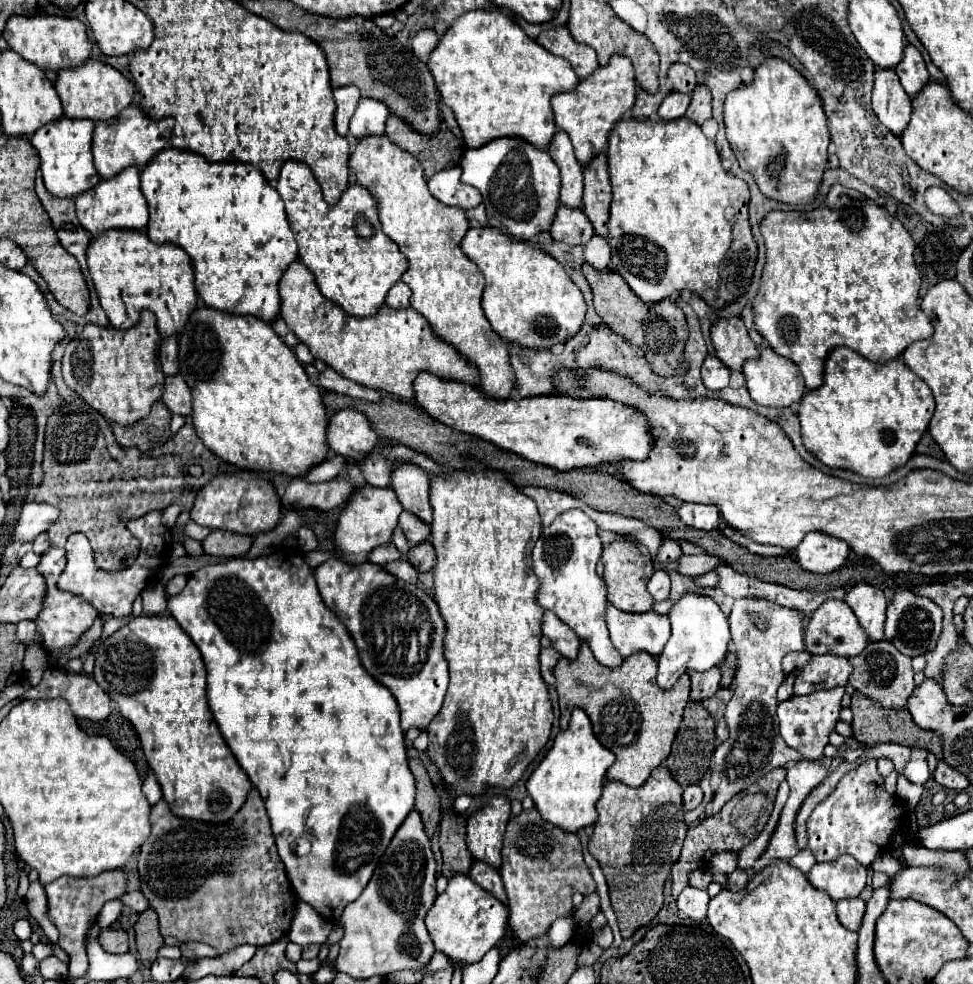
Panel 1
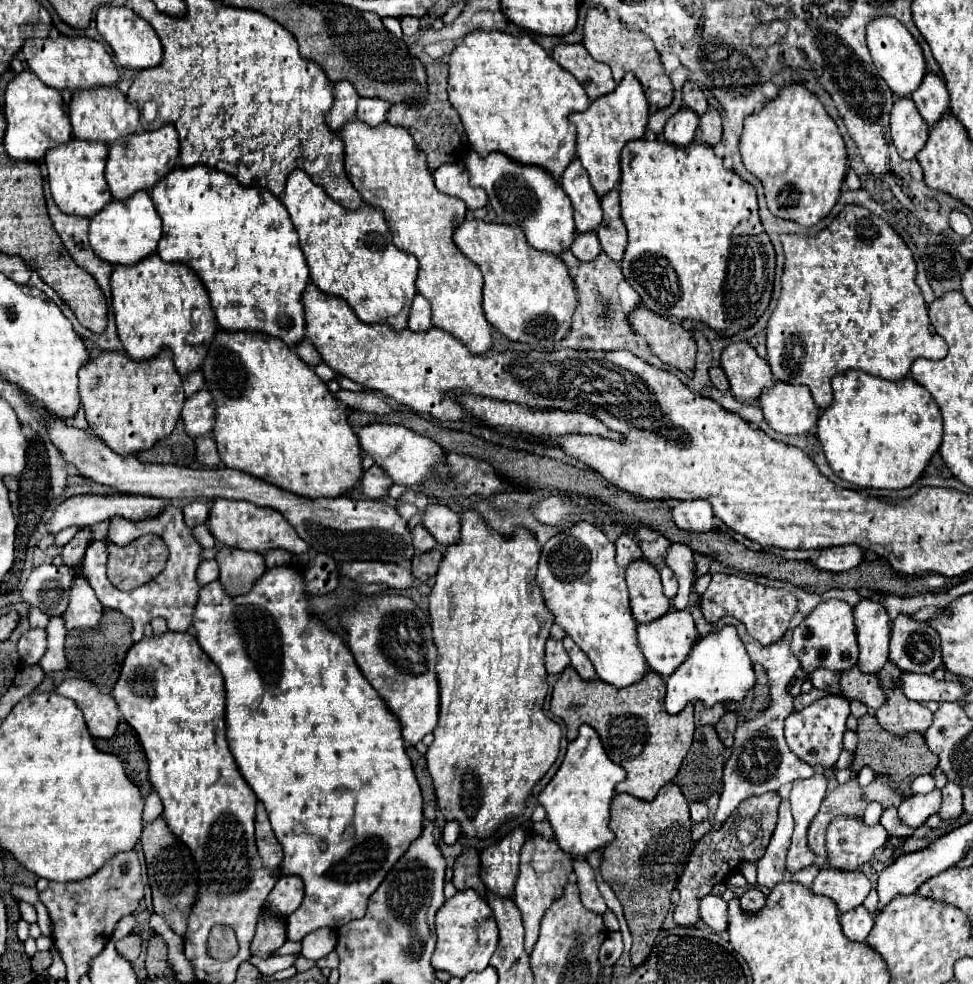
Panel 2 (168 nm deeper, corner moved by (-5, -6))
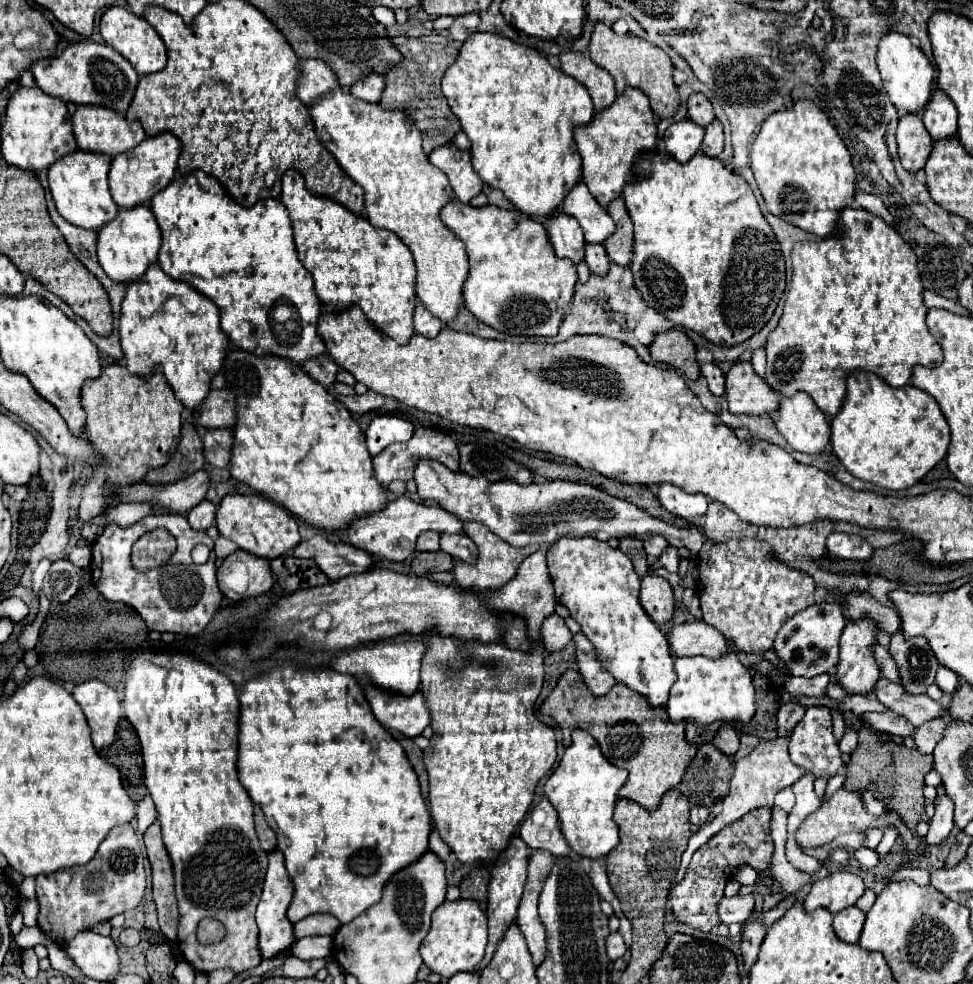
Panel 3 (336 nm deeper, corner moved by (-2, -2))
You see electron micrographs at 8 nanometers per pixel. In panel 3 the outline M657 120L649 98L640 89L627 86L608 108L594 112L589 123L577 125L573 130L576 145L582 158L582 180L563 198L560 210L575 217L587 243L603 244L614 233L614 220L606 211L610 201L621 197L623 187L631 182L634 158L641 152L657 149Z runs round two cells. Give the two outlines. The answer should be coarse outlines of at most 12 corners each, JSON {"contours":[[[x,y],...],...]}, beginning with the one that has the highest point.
{"contours":[[[627,86],[573,130],[582,180],[605,207],[657,149],[649,98]],[[584,182],[572,186],[560,210],[576,218],[587,243],[603,244],[614,220]]]}

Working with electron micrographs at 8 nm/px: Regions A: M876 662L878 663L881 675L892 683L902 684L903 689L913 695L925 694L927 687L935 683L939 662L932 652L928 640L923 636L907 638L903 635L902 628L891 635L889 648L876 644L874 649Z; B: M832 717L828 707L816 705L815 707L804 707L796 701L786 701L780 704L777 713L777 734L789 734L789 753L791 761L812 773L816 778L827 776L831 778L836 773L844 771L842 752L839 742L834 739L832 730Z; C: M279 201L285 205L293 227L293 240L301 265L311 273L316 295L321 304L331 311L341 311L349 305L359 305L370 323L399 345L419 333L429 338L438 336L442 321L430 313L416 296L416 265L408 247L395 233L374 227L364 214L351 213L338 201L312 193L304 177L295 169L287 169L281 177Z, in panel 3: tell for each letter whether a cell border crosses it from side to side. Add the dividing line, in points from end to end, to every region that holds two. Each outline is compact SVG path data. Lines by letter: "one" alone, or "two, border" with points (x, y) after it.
A: two, border (889, 648), (888, 652), (897, 665), (901, 676), (901, 683)
B: two, border (807, 708), (790, 731), (790, 734)
C: two, border (417, 300), (412, 316), (412, 325), (415, 331)

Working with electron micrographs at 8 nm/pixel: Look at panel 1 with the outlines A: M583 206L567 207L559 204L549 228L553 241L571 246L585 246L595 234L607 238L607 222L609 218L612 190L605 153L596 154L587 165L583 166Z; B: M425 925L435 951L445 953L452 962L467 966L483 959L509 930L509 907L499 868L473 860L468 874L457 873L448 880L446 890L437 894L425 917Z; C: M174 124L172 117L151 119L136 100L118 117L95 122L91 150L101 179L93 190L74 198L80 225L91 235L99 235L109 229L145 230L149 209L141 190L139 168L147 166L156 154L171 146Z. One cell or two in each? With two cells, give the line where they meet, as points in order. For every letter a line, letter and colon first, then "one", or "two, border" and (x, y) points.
A: two, border (581, 207), (583, 213), (591, 222), (595, 233)
B: two, border (466, 874), (486, 890), (506, 904)
C: two, border (139, 167), (131, 165), (113, 177), (101, 179)

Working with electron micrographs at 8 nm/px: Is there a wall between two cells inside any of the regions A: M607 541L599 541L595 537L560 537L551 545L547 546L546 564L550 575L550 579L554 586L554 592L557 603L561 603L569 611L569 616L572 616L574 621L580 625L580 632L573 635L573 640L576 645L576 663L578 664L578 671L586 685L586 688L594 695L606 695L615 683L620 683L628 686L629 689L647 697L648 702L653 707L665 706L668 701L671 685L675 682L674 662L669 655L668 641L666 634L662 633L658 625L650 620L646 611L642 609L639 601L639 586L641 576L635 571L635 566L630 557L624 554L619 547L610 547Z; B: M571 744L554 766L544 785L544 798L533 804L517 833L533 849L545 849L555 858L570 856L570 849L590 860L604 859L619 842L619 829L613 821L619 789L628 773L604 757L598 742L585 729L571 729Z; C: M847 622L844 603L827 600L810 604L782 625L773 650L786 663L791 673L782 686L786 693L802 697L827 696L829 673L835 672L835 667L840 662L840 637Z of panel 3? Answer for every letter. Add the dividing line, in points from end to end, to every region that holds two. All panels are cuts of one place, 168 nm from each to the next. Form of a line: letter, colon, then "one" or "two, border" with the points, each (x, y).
A: two, border (580, 632), (588, 639), (598, 663), (617, 682)
B: two, border (544, 797), (556, 811), (559, 830), (569, 849)
C: two, border (828, 674), (822, 673), (813, 677), (791, 676)

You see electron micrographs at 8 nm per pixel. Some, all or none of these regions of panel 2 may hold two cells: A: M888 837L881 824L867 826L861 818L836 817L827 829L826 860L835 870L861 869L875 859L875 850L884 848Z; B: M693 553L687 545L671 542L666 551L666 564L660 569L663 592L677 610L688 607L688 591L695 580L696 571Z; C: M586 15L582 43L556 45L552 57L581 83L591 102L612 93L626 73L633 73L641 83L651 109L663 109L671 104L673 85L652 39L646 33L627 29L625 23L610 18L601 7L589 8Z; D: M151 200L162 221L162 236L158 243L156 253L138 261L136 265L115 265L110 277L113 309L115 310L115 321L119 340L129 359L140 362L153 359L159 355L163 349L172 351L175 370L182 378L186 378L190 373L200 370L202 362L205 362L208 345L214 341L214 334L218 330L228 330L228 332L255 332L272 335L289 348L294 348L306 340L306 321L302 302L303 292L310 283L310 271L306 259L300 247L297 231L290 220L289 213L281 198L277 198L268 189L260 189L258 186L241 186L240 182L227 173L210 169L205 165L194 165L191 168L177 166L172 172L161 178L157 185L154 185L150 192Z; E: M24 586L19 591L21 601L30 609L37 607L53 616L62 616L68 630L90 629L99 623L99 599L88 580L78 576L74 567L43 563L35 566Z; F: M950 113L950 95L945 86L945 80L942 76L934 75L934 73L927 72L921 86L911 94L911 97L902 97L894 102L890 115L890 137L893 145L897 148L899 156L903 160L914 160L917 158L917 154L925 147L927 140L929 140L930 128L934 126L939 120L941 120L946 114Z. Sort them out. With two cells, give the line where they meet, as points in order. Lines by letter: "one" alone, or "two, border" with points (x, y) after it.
A: one
B: two, border (665, 564), (670, 568), (677, 580), (677, 590), (672, 599)
C: two, border (582, 43), (585, 50), (591, 56), (608, 66), (612, 79), (616, 83)
D: two, border (156, 253), (162, 260), (183, 262), (194, 272), (206, 290), (215, 320), (220, 329)
E: two, border (77, 576), (73, 579), (69, 590), (68, 604), (62, 615)
F: two, border (910, 97), (916, 109), (930, 127)

